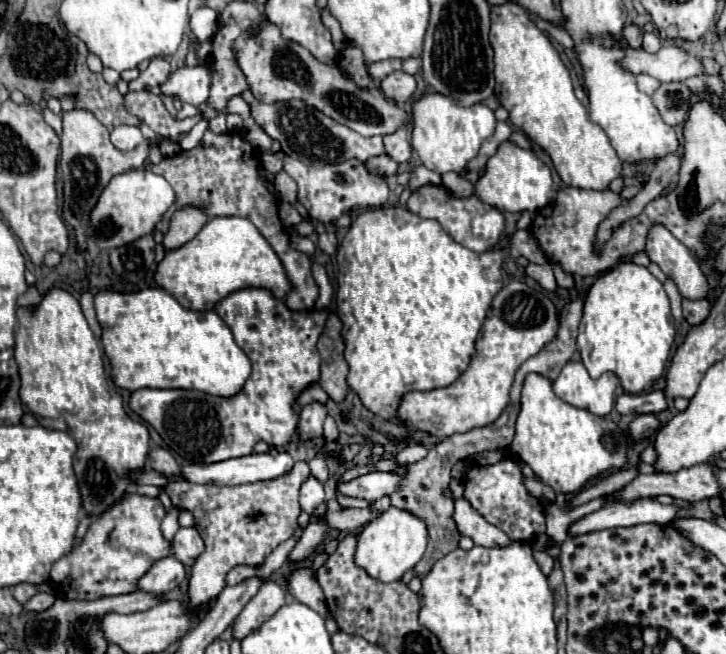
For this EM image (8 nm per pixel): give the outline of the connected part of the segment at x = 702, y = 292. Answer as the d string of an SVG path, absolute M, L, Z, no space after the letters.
M654 226L646 244L648 258L678 286L682 298L702 300L708 296L708 280L690 250L678 242L664 226Z

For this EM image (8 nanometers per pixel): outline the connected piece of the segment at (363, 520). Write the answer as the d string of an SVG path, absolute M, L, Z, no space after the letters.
M336 500L328 502L328 526L330 528L338 528L338 530L358 530L362 526L366 526L368 522L372 522L374 518L378 518L382 512L378 512L376 508L348 508L342 510L340 504Z

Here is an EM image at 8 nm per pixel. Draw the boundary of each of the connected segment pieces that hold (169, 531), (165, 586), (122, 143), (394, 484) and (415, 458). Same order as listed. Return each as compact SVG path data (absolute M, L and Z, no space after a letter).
M172 508L168 514L166 514L166 518L164 518L164 522L162 522L162 534L164 534L164 538L168 538L168 542L172 542L172 538L174 538L174 534L178 532L178 508Z
M168 556L168 558L162 558L160 562L156 562L144 574L144 578L140 578L138 590L162 596L162 594L168 594L170 590L174 590L184 578L186 578L184 564L180 564L176 558Z
M118 126L112 130L112 144L118 150L132 150L142 142L142 134L140 128L136 126Z
M372 472L366 476L360 476L348 484L340 484L338 490L344 496L350 498L362 498L368 502L376 502L378 498L382 498L384 494L394 494L396 490L400 490L400 474L388 474L388 472Z
M408 444L404 450L400 450L396 454L396 460L400 464L414 464L414 462L420 462L422 458L428 456L428 448L422 446L422 444Z

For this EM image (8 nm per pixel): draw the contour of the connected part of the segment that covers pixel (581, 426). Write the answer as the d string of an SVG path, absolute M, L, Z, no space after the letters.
M538 374L526 376L512 452L526 462L546 486L554 486L554 490L564 494L576 494L588 480L594 480L612 468L624 468L628 462L630 440L630 434L614 420L578 410L556 398L548 378Z

